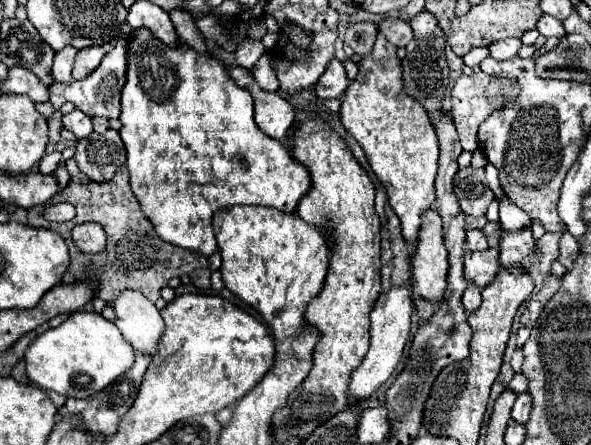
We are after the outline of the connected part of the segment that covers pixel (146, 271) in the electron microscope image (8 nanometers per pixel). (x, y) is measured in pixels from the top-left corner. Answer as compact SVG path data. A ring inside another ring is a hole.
M66 160L66 170L70 174L70 182L68 186L58 192L50 204L58 204L58 202L72 202L74 196L74 208L76 208L76 218L70 222L48 222L44 218L44 210L46 206L40 208L30 208L28 210L28 226L44 226L50 228L54 232L58 232L68 248L70 248L70 268L64 276L64 284L72 284L72 282L96 282L98 284L98 292L96 298L102 298L106 304L114 304L118 290L138 290L142 292L148 300L156 302L160 298L160 288L168 284L170 278L174 276L190 276L192 284L202 290L202 292L210 292L210 266L208 266L208 258L200 256L198 252L192 250L184 250L184 248L176 248L166 244L154 230L154 224L146 218L146 214L142 212L136 196L130 190L128 184L128 170L126 166L118 168L116 174L112 176L110 182L104 184L94 184L88 176L78 172L78 166L74 164L74 160ZM82 222L98 222L102 224L108 242L106 248L98 254L86 254L82 250L78 250L78 246L74 246L72 242L72 226L82 224Z

